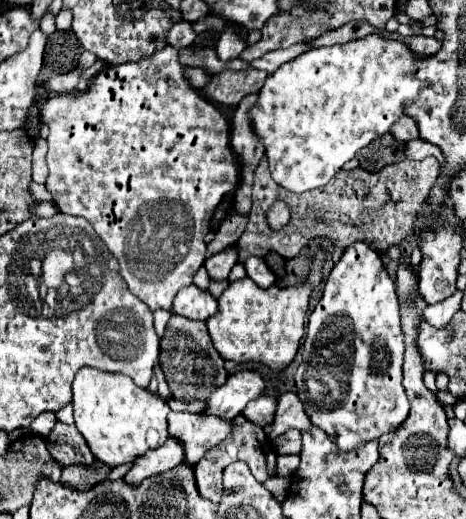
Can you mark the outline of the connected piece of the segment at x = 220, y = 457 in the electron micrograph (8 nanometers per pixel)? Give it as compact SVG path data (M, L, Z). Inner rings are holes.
M238 415L232 423L232 433L230 437L226 437L220 445L212 447L196 465L194 465L194 477L196 477L196 487L198 493L202 497L206 497L212 503L220 501L220 493L222 493L222 471L234 463L234 461L244 461L248 463L248 467L252 469L252 475L256 477L258 483L264 483L268 477L276 475L276 451L270 445L268 435L264 433L262 427L252 425L252 421L248 421L246 417Z

